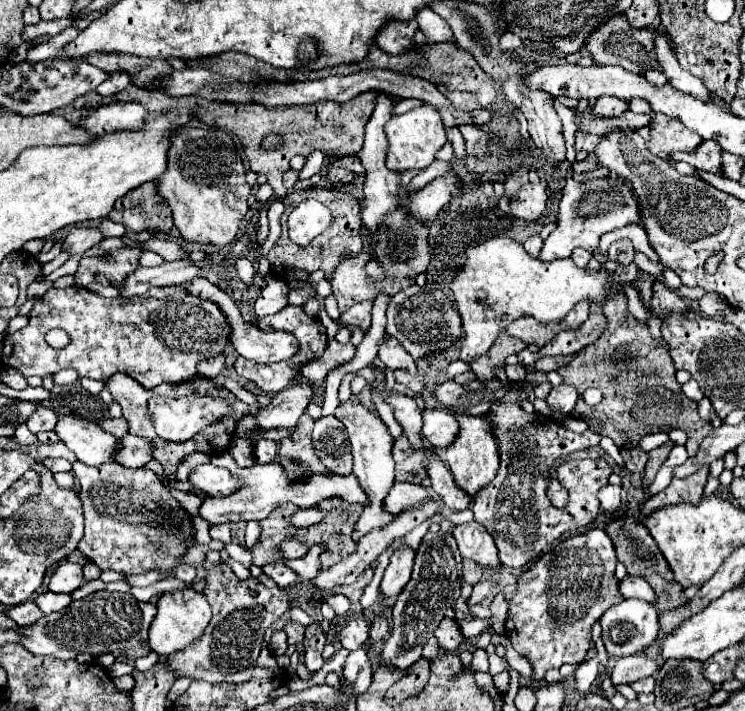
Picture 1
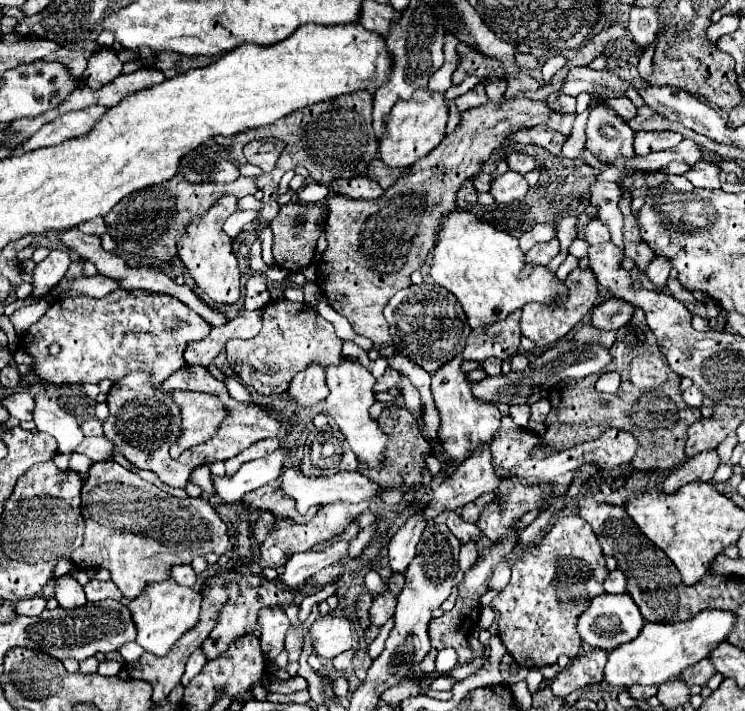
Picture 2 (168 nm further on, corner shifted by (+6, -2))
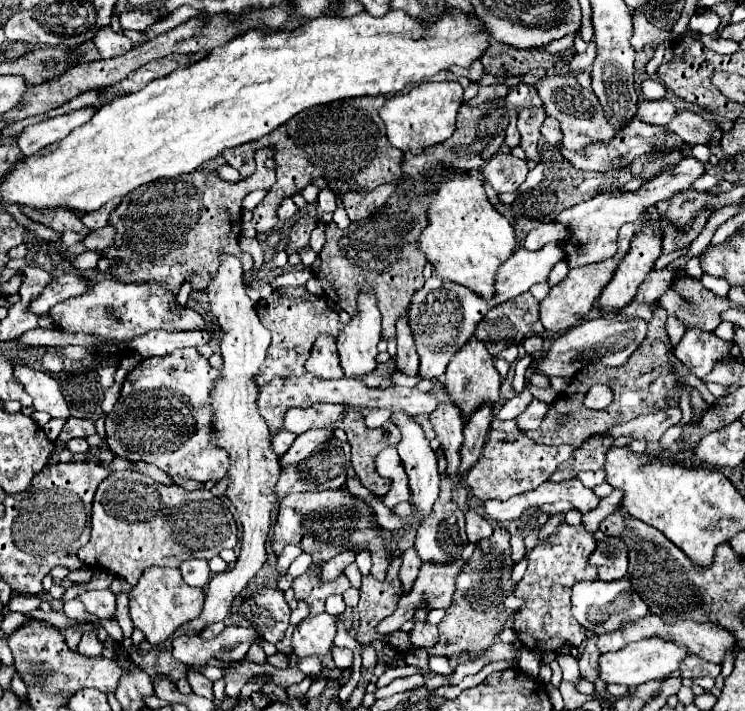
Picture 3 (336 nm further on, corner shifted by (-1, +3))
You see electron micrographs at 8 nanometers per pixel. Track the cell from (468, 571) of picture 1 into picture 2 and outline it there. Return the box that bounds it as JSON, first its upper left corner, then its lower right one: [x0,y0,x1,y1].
[459,543,477,571]

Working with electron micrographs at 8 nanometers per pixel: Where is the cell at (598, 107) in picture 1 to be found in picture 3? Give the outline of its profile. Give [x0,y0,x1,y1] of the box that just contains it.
[638,100,676,126]

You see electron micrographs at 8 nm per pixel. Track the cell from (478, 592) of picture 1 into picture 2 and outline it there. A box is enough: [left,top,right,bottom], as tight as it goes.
[489,559,511,589]

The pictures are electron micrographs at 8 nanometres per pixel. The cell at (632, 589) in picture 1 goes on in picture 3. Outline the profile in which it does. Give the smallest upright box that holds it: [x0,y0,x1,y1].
[590,536,628,582]

